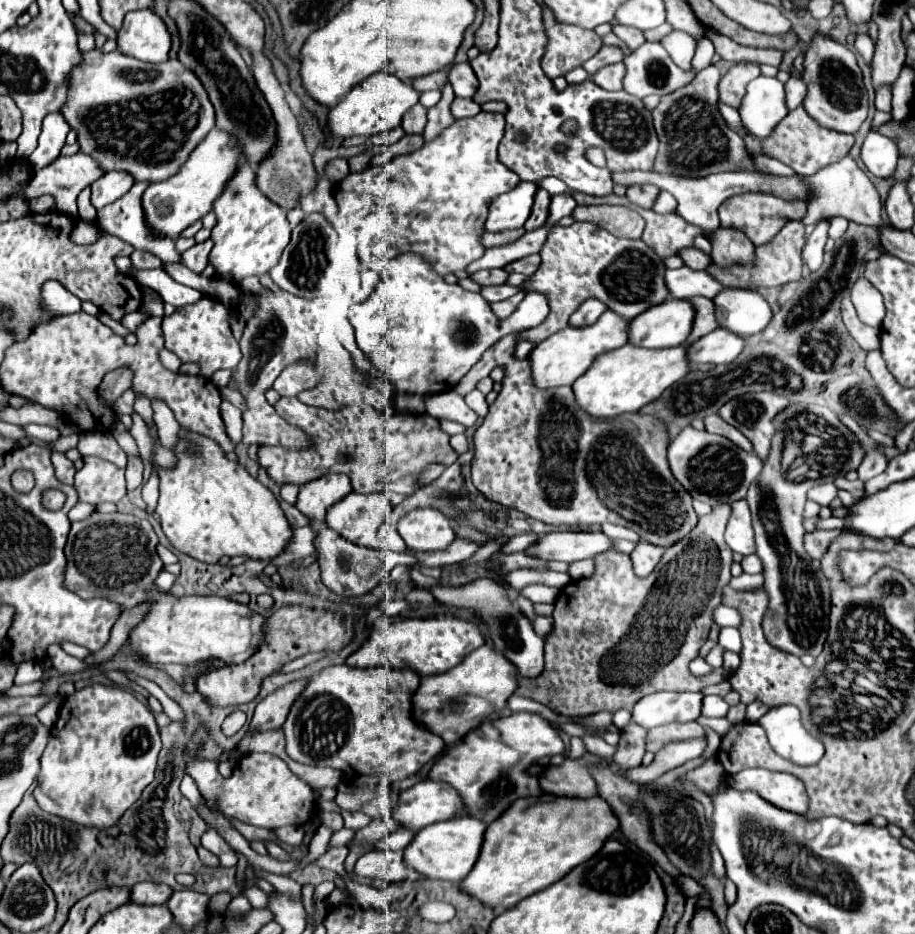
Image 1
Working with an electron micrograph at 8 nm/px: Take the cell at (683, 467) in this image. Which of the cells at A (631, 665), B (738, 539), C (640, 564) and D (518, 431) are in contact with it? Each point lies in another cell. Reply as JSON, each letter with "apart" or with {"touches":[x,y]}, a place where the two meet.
{"A":{"touches":[721,503]},"B":{"touches":[737,500]},"C":"apart","D":{"touches":[672,473]}}

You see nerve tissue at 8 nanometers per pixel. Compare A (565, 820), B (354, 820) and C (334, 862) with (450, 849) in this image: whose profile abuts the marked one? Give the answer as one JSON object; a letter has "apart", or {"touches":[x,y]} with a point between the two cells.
{"A":{"touches":[478,856]},"B":"apart","C":"apart"}

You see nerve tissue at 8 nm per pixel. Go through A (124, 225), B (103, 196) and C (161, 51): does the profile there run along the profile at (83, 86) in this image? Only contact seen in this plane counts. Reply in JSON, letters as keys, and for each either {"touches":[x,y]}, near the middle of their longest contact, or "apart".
{"A":{"touches":[144,181]},"B":{"touches":[126,172]},"C":{"touches":[140,59]}}

